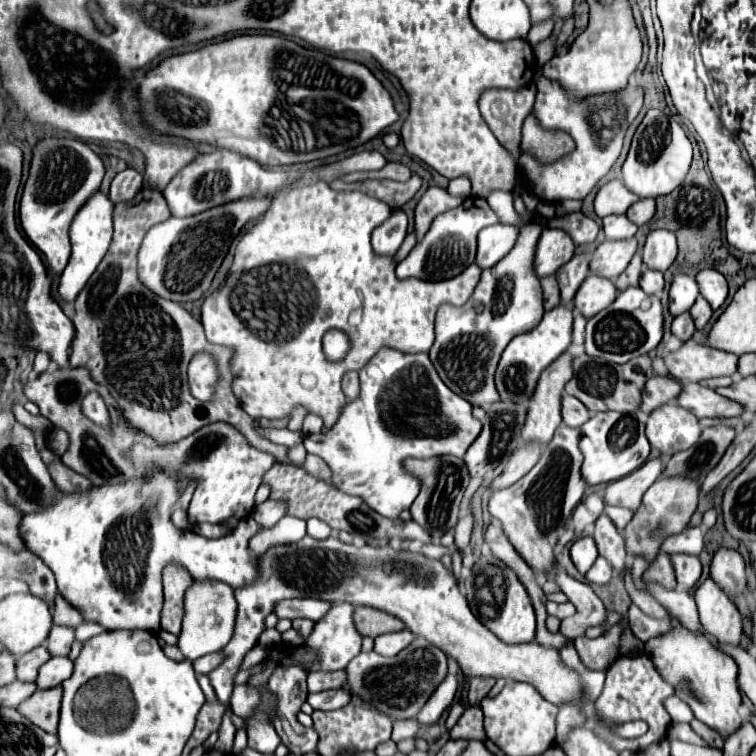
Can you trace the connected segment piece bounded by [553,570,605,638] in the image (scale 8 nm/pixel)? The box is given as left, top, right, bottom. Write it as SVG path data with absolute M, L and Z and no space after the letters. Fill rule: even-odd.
M557 570L553 580L559 584L561 592L565 592L565 596L577 608L577 614L573 618L565 618L561 622L561 632L567 638L577 638L577 636L583 634L585 628L603 624L603 620L605 620L605 606L595 596L595 592L591 590L589 584L583 584L583 582L571 578L565 570Z

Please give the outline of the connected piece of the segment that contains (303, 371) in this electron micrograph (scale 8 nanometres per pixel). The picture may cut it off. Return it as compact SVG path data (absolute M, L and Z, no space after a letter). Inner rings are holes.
M323 188L323 192L307 192L307 194L299 194L299 198L277 198L273 200L273 204L269 206L269 210L245 232L245 236L239 240L237 244L237 250L235 250L235 256L233 256L233 264L231 264L231 270L229 270L229 276L225 278L225 282L217 288L217 292L213 292L209 296L209 300L205 300L205 304L201 306L201 320L203 320L203 328L205 328L205 336L207 340L216 345L222 345L225 347L235 348L235 358L233 358L233 370L237 374L235 378L235 386L233 386L233 392L237 394L237 398L241 400L241 406L245 408L245 412L249 416L255 416L257 418L287 418L291 414L291 410L295 406L305 406L309 408L311 414L317 414L323 418L325 426L331 428L339 414L341 414L341 408L347 404L347 398L341 390L341 380L347 372L355 370L359 372L363 366L369 364L369 360L383 348L395 348L399 352L405 352L405 354L417 354L417 352L429 352L429 348L433 346L435 342L435 312L439 310L441 304L453 304L453 306L461 306L469 300L469 296L473 294L477 282L479 282L479 276L481 276L481 270L477 268L477 264L471 264L469 268L465 268L457 278L453 280L441 280L441 282L423 282L421 279L410 278L400 280L395 276L395 270L393 270L393 260L385 260L385 258L379 258L377 254L373 254L373 248L371 248L371 234L373 230L383 224L389 216L391 216L391 206L385 204L383 200L377 200L377 198L369 198L367 194L363 192L339 192L339 190L333 190L333 188ZM353 310L361 310L363 312L363 320L359 326L349 326L349 314ZM331 328L339 328L339 330L345 330L349 336L351 336L351 342L353 342L353 348L349 352L349 356L339 362L339 364L333 364L325 358L323 354L323 346L321 346L321 338L327 330Z

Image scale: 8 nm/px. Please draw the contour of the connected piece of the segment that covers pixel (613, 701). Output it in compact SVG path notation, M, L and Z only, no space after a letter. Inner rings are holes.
M623 654L611 664L611 668L607 668L607 680L605 680L603 692L595 700L595 722L593 722L591 730L617 752L623 752L623 750L641 752L655 740L659 742L665 738L667 728L671 724L671 716L667 714L663 700L667 696L671 696L673 692L675 692L675 688L661 678L661 674L657 672L657 668L653 666L651 658L647 654L635 654L635 656ZM631 720L645 720L649 724L647 734L643 734L641 738L633 738L633 740L615 736L613 730Z

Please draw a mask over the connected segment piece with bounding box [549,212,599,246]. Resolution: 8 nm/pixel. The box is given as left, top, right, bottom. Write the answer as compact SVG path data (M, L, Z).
M573 212L565 218L553 218L549 222L549 226L561 226L575 242L575 246L585 246L595 242L597 234L599 234L599 224L587 216L583 216L581 212Z

